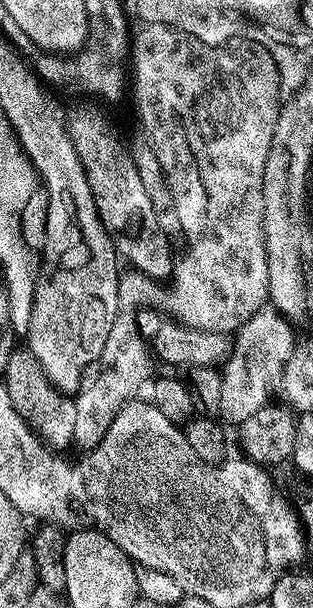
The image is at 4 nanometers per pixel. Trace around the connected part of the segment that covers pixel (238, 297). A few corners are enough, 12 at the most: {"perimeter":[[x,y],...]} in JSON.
{"perimeter":[[142,24],[131,95],[213,293],[123,291],[73,402],[94,449],[154,376],[137,308],[236,334],[269,301],[257,41]]}

